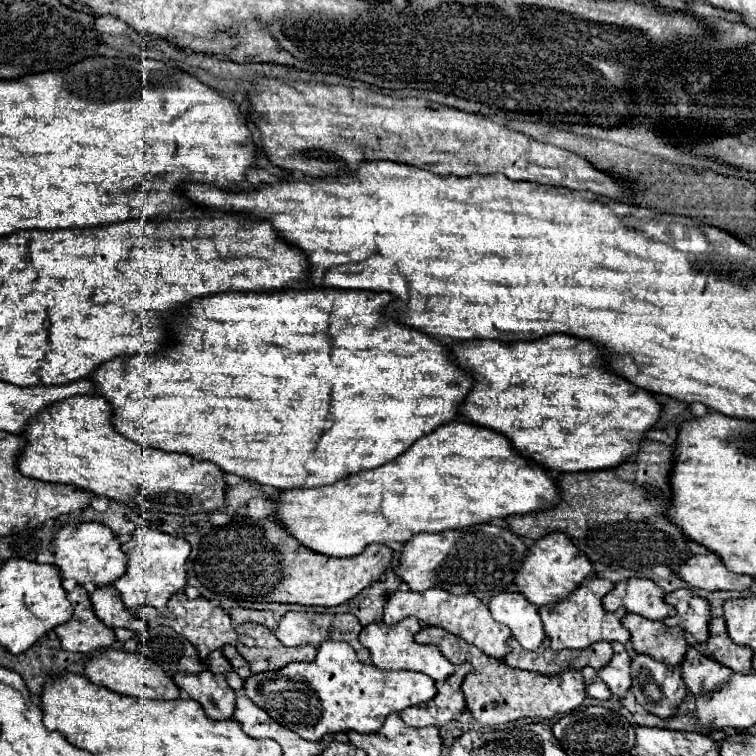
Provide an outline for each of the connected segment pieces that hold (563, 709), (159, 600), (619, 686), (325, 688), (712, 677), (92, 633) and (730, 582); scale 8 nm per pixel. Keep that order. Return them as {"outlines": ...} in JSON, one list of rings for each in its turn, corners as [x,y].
{"outlines":[[[[436,626],[420,630],[420,634],[416,634],[416,642],[434,644],[450,662],[454,664],[470,662],[476,668],[476,672],[468,674],[468,682],[462,684],[462,692],[468,710],[484,726],[494,727],[518,718],[550,720],[556,714],[566,714],[576,710],[586,698],[586,684],[582,680],[580,670],[564,670],[556,676],[544,676],[528,670],[514,670],[496,658],[484,656],[472,644]]],[[[142,526],[128,542],[122,544],[122,550],[128,556],[128,566],[124,576],[118,578],[112,586],[120,592],[124,606],[130,610],[150,604],[164,614],[168,598],[176,592],[182,592],[186,586],[186,560],[190,554],[190,544],[184,538]]],[[[612,642],[614,658],[598,670],[598,676],[608,684],[614,696],[624,696],[630,690],[630,658],[620,642]]],[[[326,640],[318,648],[318,656],[314,662],[292,662],[276,672],[262,672],[262,674],[252,674],[244,682],[244,694],[264,708],[276,722],[288,726],[294,730],[298,736],[310,742],[320,742],[326,736],[338,734],[338,732],[376,732],[386,716],[390,712],[402,712],[404,708],[428,702],[436,696],[438,688],[436,682],[422,674],[422,672],[412,672],[412,670],[380,670],[374,664],[364,664],[356,658],[356,652],[352,650],[350,644],[344,642],[330,642]]],[[[688,648],[686,658],[680,668],[682,668],[684,684],[696,696],[714,692],[716,688],[722,688],[730,680],[730,676],[734,674],[730,668],[724,668],[722,664],[708,660],[696,648]]],[[[76,586],[68,600],[74,606],[74,616],[56,628],[56,634],[62,642],[62,648],[68,652],[92,652],[98,648],[108,648],[116,642],[114,630],[104,626],[94,610],[88,592],[82,586]]],[[[716,554],[692,556],[688,564],[678,568],[678,578],[682,578],[692,588],[702,590],[746,590],[754,578],[730,572]]]]}

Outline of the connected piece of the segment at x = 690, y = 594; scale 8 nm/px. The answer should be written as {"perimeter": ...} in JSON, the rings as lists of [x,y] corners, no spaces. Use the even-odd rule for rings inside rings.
{"perimeter":[[[680,588],[664,594],[664,602],[676,608],[676,614],[664,618],[666,626],[680,626],[690,632],[698,642],[708,640],[710,606],[706,598],[700,598],[692,588]]]}

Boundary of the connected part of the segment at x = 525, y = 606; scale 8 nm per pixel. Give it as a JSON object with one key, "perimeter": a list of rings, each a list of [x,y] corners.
{"perimeter":[[[502,592],[488,602],[488,610],[494,620],[506,624],[512,630],[512,636],[526,650],[536,650],[544,636],[542,620],[538,616],[538,608],[530,604],[520,592]]]}

